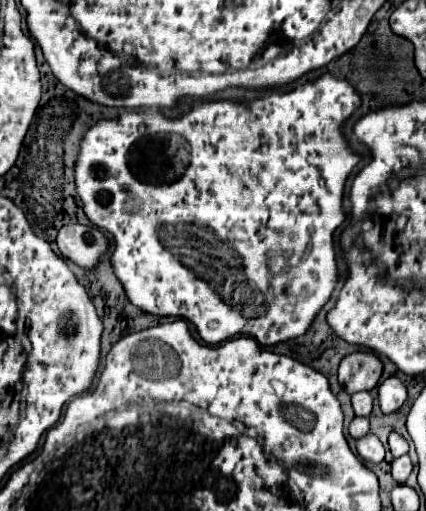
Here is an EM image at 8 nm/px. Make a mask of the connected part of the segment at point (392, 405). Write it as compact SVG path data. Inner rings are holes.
M387 377L379 385L379 405L383 413L393 413L397 411L407 399L405 385L397 377Z

